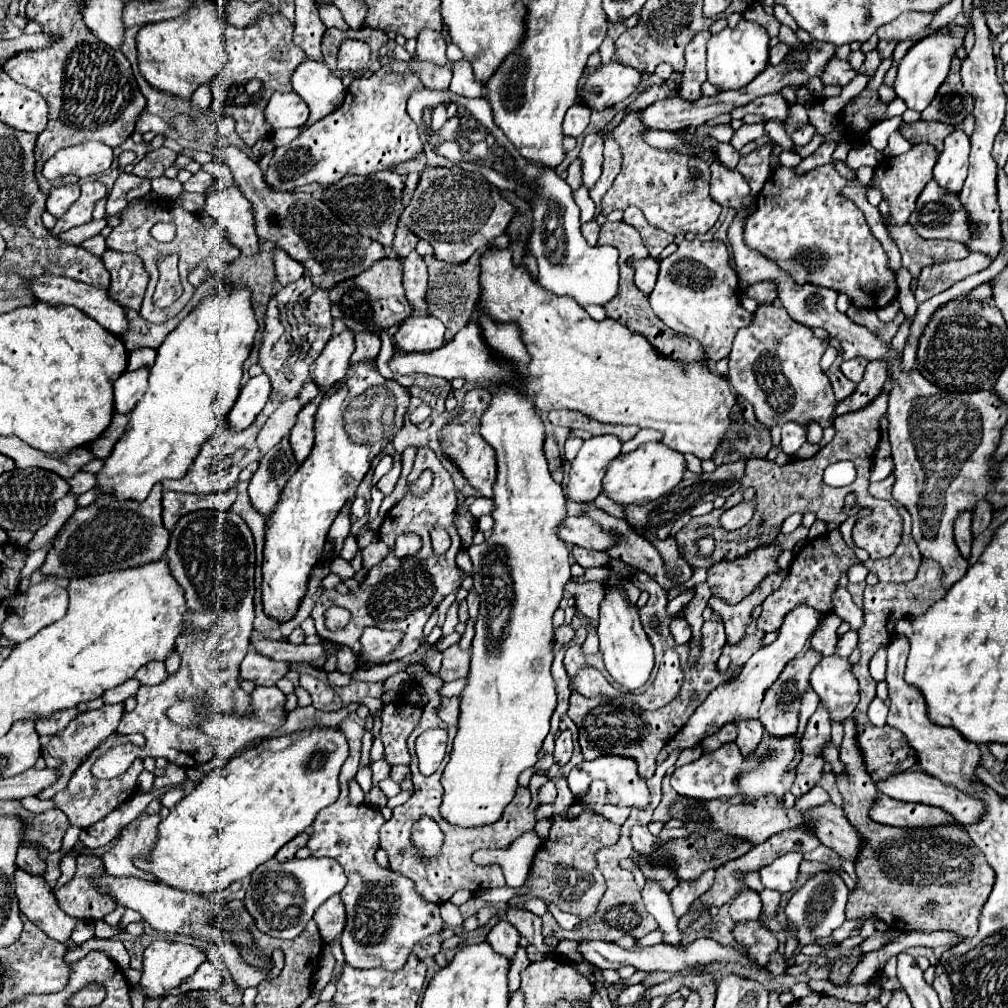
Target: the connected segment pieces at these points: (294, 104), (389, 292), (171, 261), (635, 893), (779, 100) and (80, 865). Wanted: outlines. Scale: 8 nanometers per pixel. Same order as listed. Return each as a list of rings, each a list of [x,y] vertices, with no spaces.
[[[293,91],[273,93],[273,97],[265,107],[265,119],[273,127],[273,131],[285,127],[301,127],[307,121],[307,117],[309,107]]]
[[[385,257],[375,265],[371,265],[369,269],[365,269],[365,273],[351,277],[349,281],[341,281],[333,289],[329,289],[333,319],[341,319],[355,333],[373,327],[381,331],[399,321],[405,321],[413,313],[413,309],[405,297],[401,279],[403,279],[403,265],[395,259]]]
[[[163,255],[157,261],[157,271],[159,271],[159,281],[157,289],[153,295],[155,307],[169,307],[173,301],[181,297],[181,283],[179,283],[179,271],[177,271],[179,255]]]
[[[661,763],[661,765],[657,767],[655,775],[653,775],[651,779],[647,779],[649,793],[651,793],[649,809],[631,809],[629,819],[627,819],[627,821],[623,823],[623,827],[621,827],[621,837],[619,837],[619,841],[617,841],[615,845],[605,847],[605,849],[601,849],[601,851],[597,853],[597,865],[599,865],[603,877],[607,879],[607,891],[605,891],[601,903],[599,903],[595,915],[593,915],[589,921],[579,923],[579,927],[577,927],[575,931],[563,931],[563,929],[557,925],[557,921],[553,919],[553,915],[551,915],[551,913],[545,913],[545,915],[541,917],[541,919],[543,919],[543,935],[555,933],[559,939],[575,939],[575,941],[579,941],[579,939],[617,941],[617,939],[623,937],[623,935],[643,937],[643,935],[647,935],[647,933],[651,933],[651,931],[657,929],[657,921],[653,921],[653,917],[651,917],[649,913],[645,913],[645,905],[643,905],[643,901],[641,901],[641,893],[639,893],[639,889],[637,889],[637,885],[635,885],[633,873],[621,869],[621,867],[619,867],[619,859],[629,857],[629,855],[633,853],[633,845],[631,845],[631,841],[629,841],[629,829],[631,829],[633,825],[637,825],[637,823],[645,823],[645,825],[647,825],[647,823],[651,821],[651,813],[653,813],[655,805],[657,805],[659,799],[661,799],[661,779],[663,779],[665,771],[667,771],[667,763]]]
[[[771,93],[771,95],[761,95],[761,97],[753,99],[751,103],[747,103],[741,109],[735,109],[733,117],[743,119],[743,115],[747,115],[747,113],[757,113],[765,121],[771,121],[771,119],[785,121],[789,117],[789,109],[791,109],[791,103],[781,93]]]
[[[79,855],[75,877],[67,885],[55,889],[59,907],[67,915],[95,921],[95,919],[103,919],[107,913],[111,913],[117,907],[113,897],[105,897],[105,893],[93,889],[93,881],[89,881],[89,873],[97,873],[97,869],[101,869],[101,873],[105,871],[99,855]]]

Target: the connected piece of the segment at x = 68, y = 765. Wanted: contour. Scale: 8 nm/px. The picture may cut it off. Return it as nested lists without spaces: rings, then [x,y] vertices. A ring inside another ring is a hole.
[[[123,703],[107,705],[107,707],[97,709],[97,711],[89,711],[89,713],[79,713],[61,733],[41,737],[41,755],[45,757],[47,767],[61,767],[61,775],[59,775],[57,783],[53,783],[49,789],[43,789],[43,791],[39,793],[39,799],[51,799],[55,793],[59,793],[61,789],[65,789],[69,777],[71,777],[73,771],[81,765],[81,761],[83,761],[101,741],[105,741],[105,739],[117,729],[117,725],[119,725],[123,713],[125,713],[125,705],[123,705]]]

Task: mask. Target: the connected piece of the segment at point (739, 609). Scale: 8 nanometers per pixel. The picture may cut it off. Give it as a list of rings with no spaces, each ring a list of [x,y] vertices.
[[[785,571],[771,573],[749,597],[745,597],[737,605],[727,605],[727,603],[723,603],[717,597],[711,597],[709,599],[709,605],[723,617],[723,625],[725,625],[725,633],[727,633],[727,643],[729,645],[737,645],[737,643],[743,641],[745,629],[751,623],[751,611],[757,605],[761,605],[765,601],[765,597],[769,593],[773,593],[781,585],[781,581],[785,579],[785,575],[787,575]]]

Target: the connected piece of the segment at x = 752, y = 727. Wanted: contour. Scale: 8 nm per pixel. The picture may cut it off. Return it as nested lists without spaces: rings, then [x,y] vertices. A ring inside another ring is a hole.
[[[735,721],[737,725],[737,745],[741,747],[741,753],[749,753],[757,747],[757,743],[763,737],[763,725],[759,721]]]

